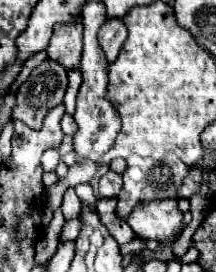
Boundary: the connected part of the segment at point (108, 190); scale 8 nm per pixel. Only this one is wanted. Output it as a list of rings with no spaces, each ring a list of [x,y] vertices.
[[[108,170],[102,178],[100,178],[100,198],[116,198],[120,194],[122,188],[122,176]]]

